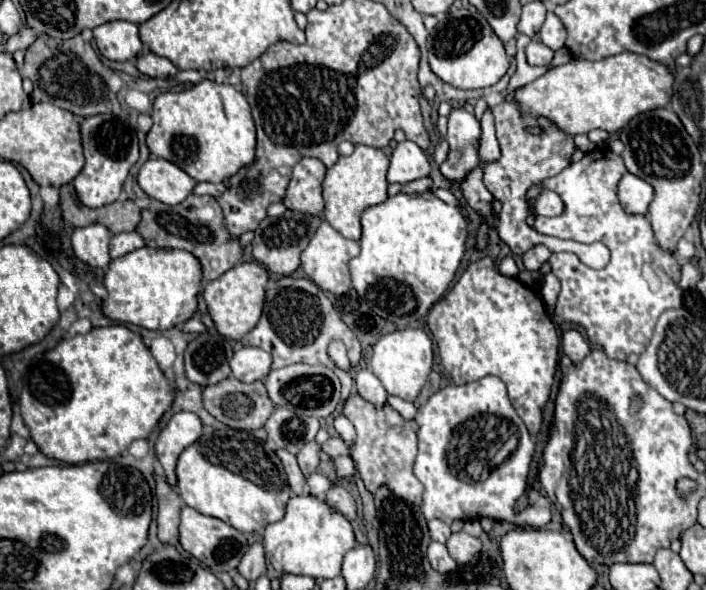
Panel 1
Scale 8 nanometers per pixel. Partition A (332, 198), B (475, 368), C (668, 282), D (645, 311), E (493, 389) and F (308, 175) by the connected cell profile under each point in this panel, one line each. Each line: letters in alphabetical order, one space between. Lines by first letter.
A
B
C D
E
F

